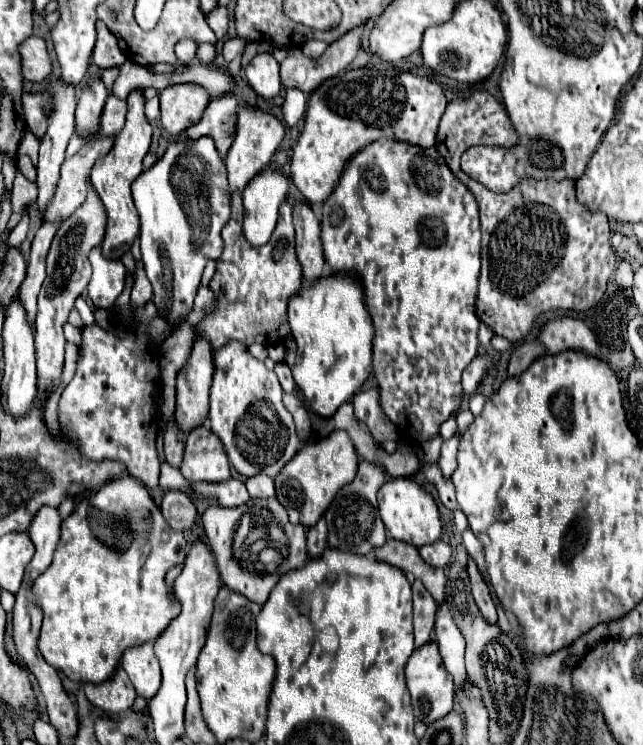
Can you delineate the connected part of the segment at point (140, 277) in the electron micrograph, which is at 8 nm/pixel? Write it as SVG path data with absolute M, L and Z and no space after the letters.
M136 261L134 275L136 275L136 283L134 283L130 299L132 299L134 305L142 305L142 303L152 299L152 285L150 285L150 281L146 277L146 271L142 269L142 261Z

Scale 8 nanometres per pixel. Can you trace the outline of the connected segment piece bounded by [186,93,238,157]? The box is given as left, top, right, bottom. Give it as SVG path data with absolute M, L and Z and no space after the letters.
M232 93L230 97L212 97L210 105L206 105L206 113L202 113L202 119L186 131L188 137L198 139L202 135L210 135L216 141L220 155L226 157L234 139L236 109L238 101Z

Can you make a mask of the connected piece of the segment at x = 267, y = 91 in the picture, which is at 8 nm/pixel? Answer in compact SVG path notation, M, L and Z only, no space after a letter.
M256 53L246 67L250 87L264 99L272 99L282 91L280 65L270 53Z

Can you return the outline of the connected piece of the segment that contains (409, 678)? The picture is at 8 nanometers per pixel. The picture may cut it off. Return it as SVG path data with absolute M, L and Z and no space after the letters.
M430 641L422 649L416 649L412 653L412 657L406 665L406 685L408 685L410 697L412 697L412 709L414 709L416 721L430 725L430 723L446 717L452 711L454 683L450 679L450 673L446 673L446 669L442 667L442 659L440 659L436 641Z

